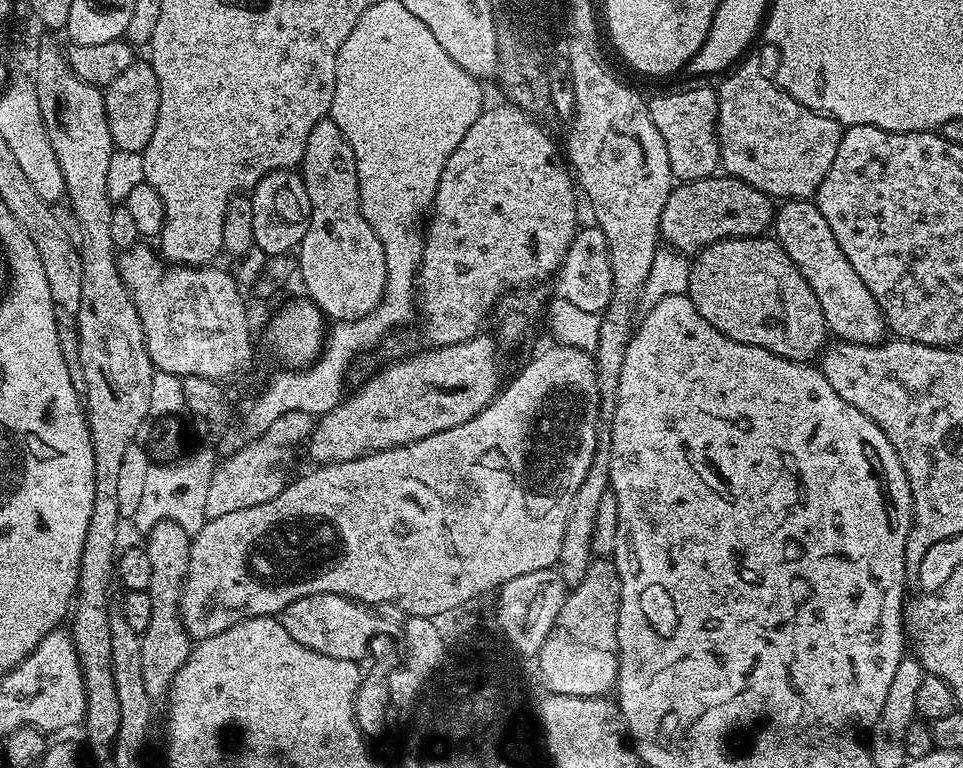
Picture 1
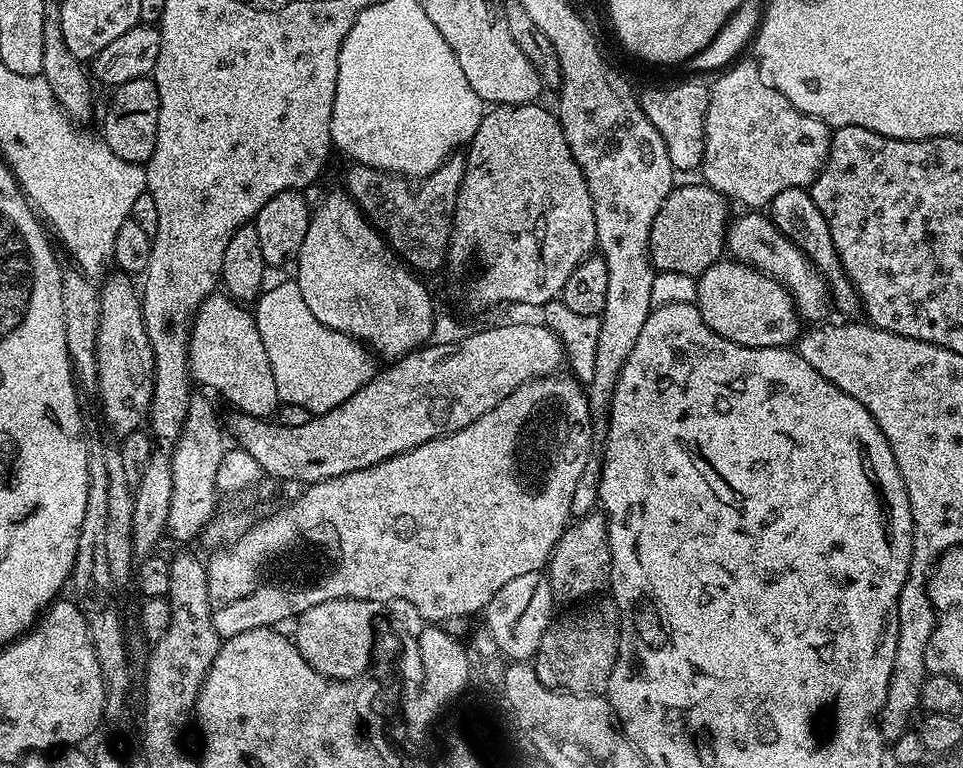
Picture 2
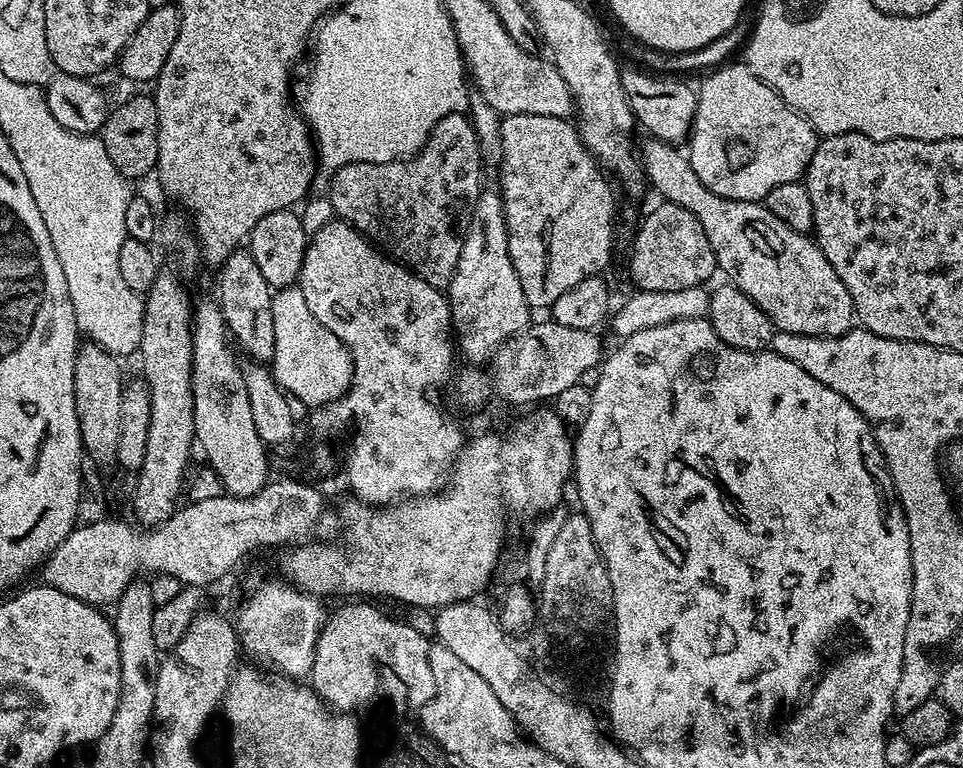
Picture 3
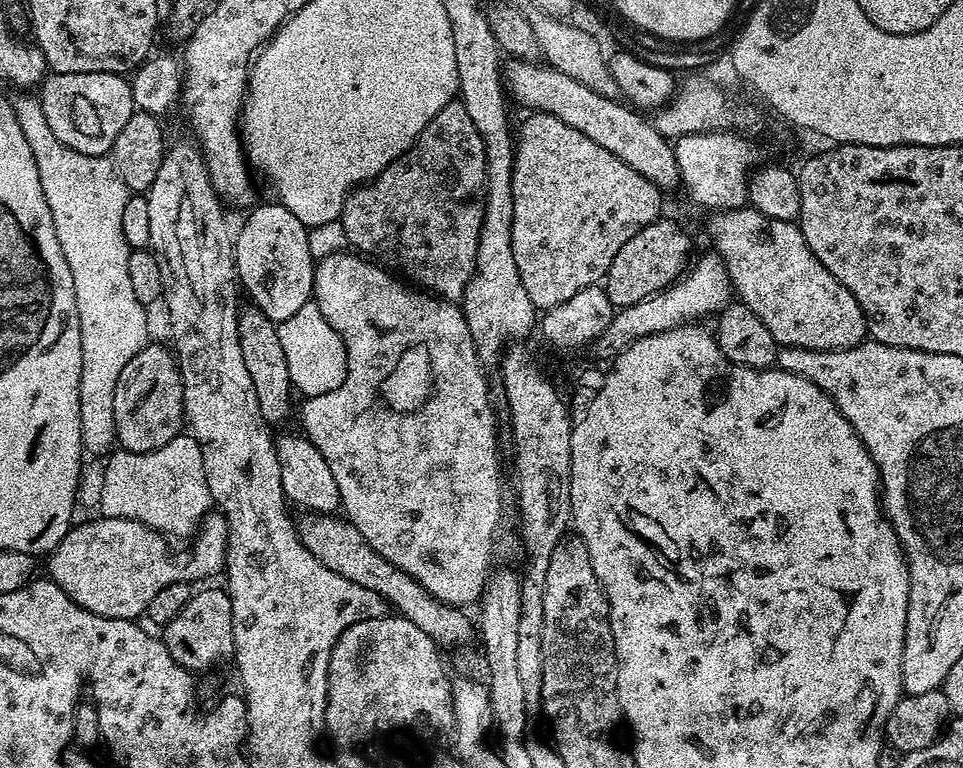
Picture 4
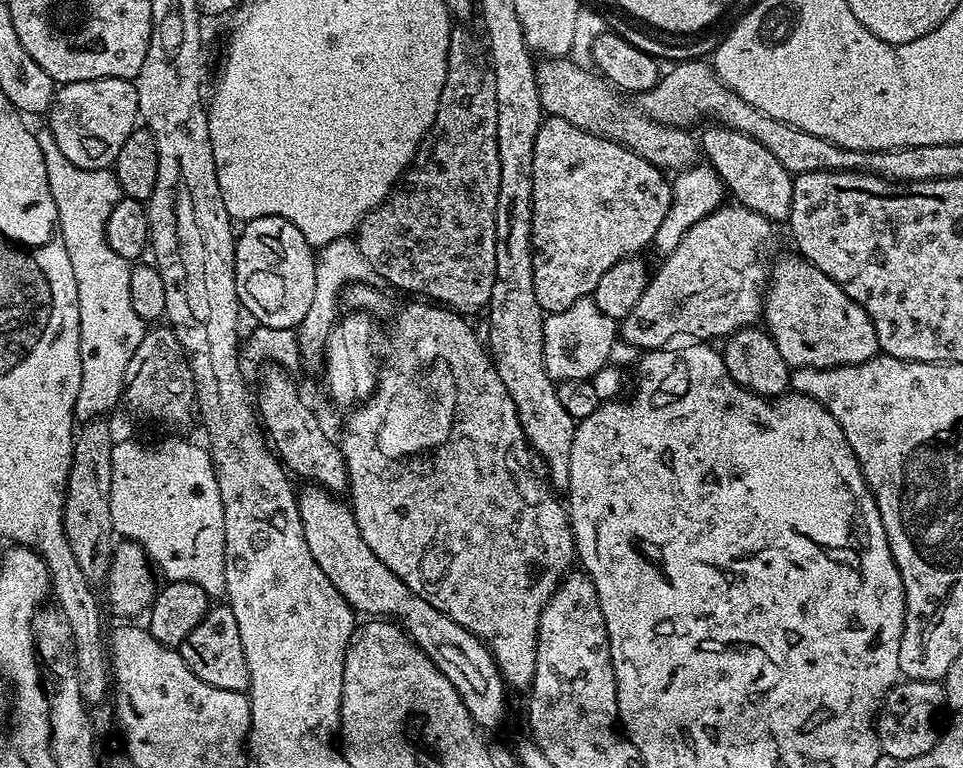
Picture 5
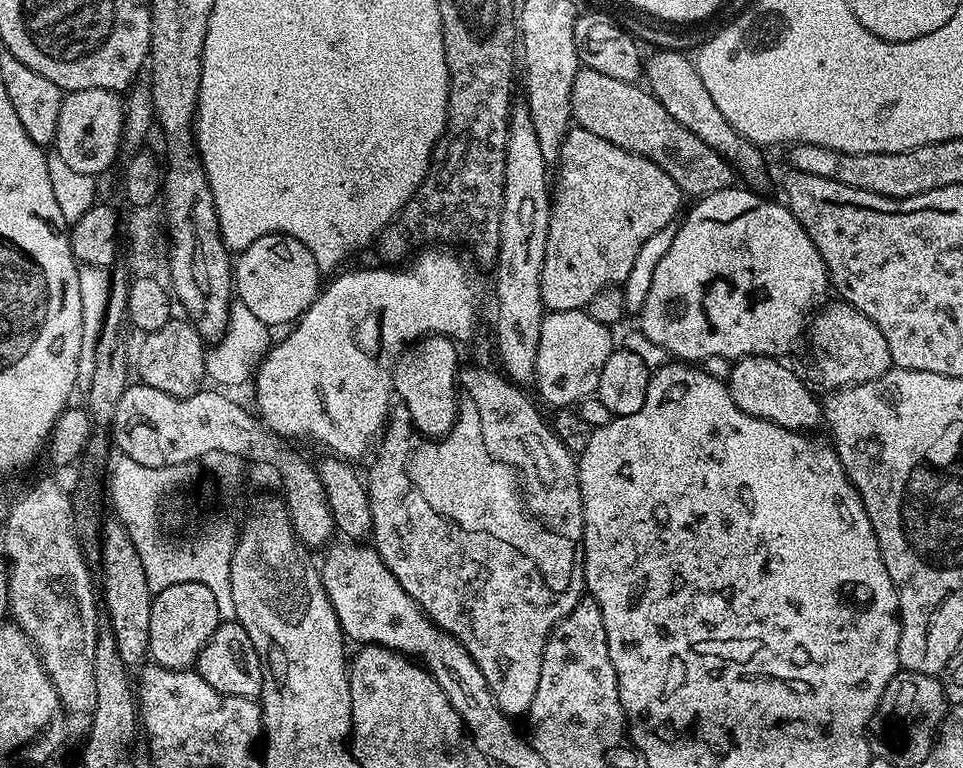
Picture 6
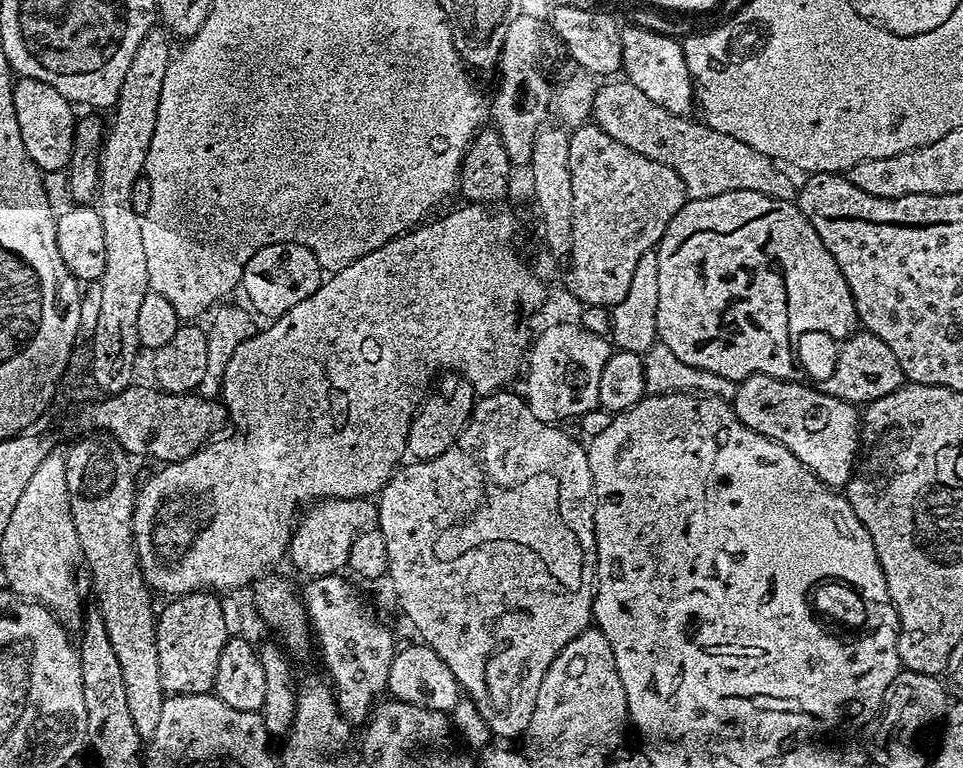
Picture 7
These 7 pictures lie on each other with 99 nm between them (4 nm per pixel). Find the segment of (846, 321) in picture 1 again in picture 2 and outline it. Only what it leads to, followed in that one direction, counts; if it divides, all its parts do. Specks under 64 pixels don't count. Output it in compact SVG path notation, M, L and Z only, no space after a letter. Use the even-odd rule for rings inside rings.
M791 188L782 190L782 194L774 194L770 205L770 219L774 226L778 226L778 230L782 230L782 234L786 234L786 238L790 238L790 242L794 242L807 254L813 266L827 280L835 311L852 312L855 308L857 311L861 307L860 296L844 273L838 250L834 246L834 238L830 238L830 226L826 226L826 218L822 218L822 210L818 210L811 191L808 188Z

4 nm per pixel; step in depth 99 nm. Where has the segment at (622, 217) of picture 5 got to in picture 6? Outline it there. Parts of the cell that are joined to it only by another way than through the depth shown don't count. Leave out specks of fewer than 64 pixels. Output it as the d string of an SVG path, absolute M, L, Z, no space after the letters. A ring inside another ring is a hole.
M579 126L569 127L568 133L564 136L564 141L560 147L560 158L554 168L554 187L551 189L550 195L552 198L552 217L548 223L546 254L542 262L542 282L540 283L542 302L548 312L561 312L575 308L587 309L588 303L603 288L623 285L626 274L630 274L630 266L634 266L634 257L638 255L638 250L642 250L646 238L658 234L658 230L662 230L666 225L677 219L676 211L680 208L680 200L682 201L680 187L676 185L674 178L670 178L670 174L666 174L666 170L654 166L654 162L650 162L638 154L630 154L626 150L614 146L614 142L606 142L606 138L598 138L598 134L590 134L590 130Z

